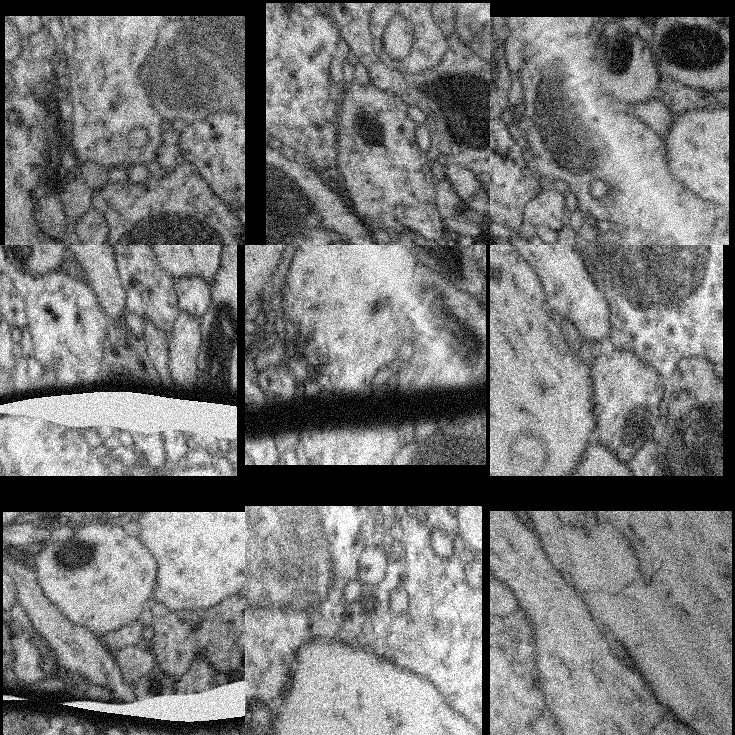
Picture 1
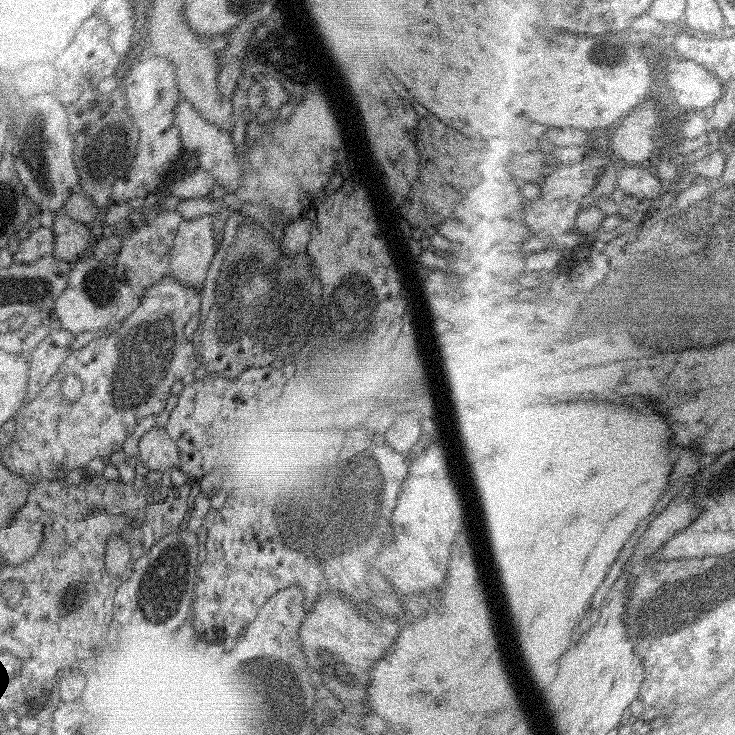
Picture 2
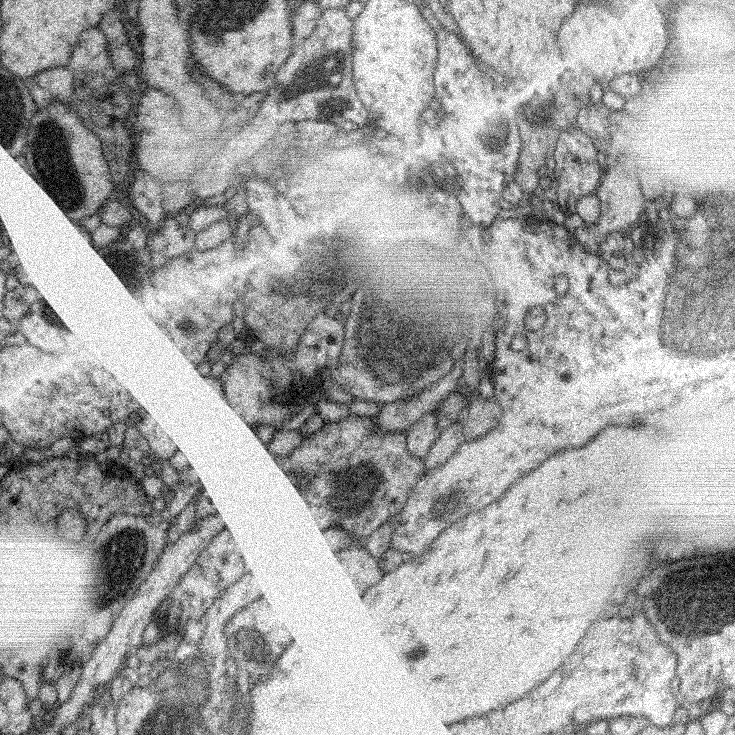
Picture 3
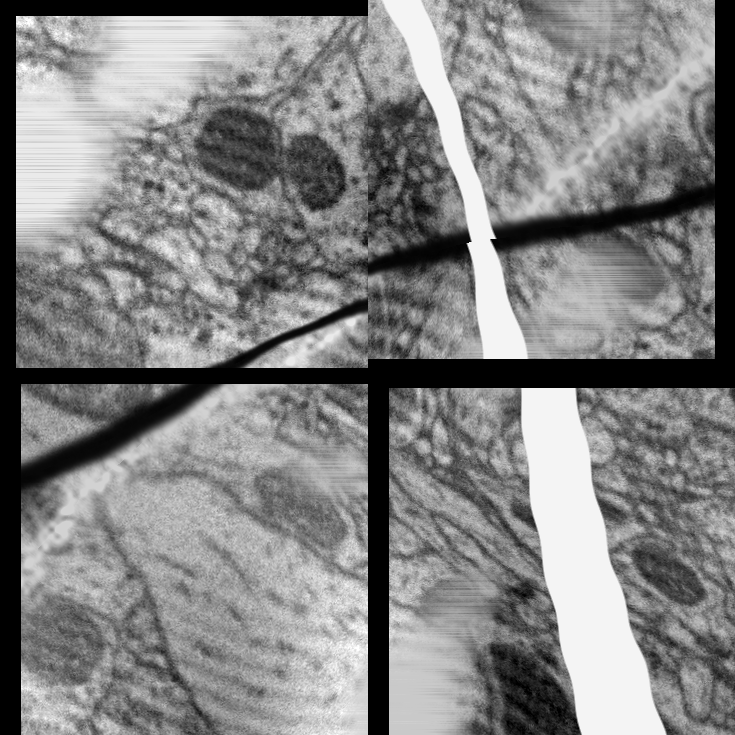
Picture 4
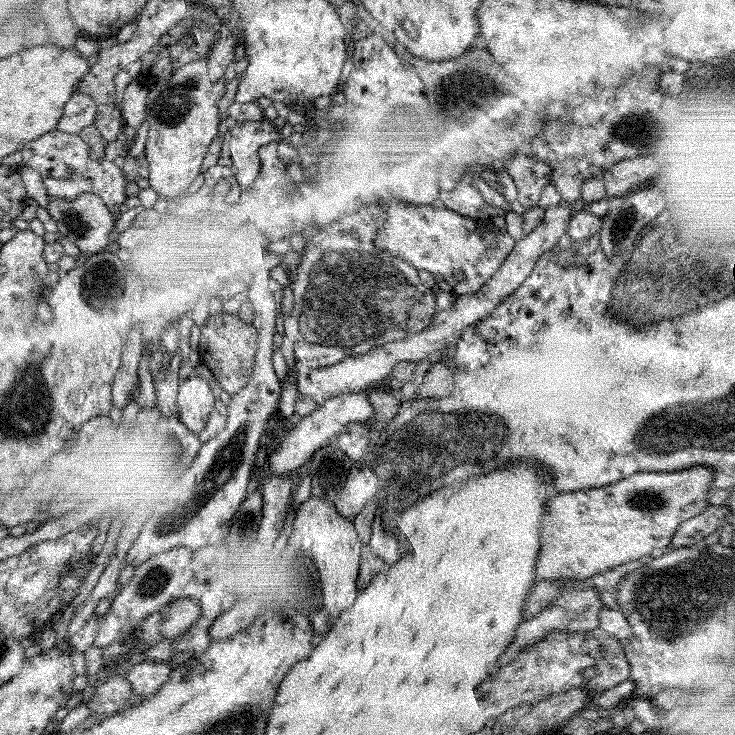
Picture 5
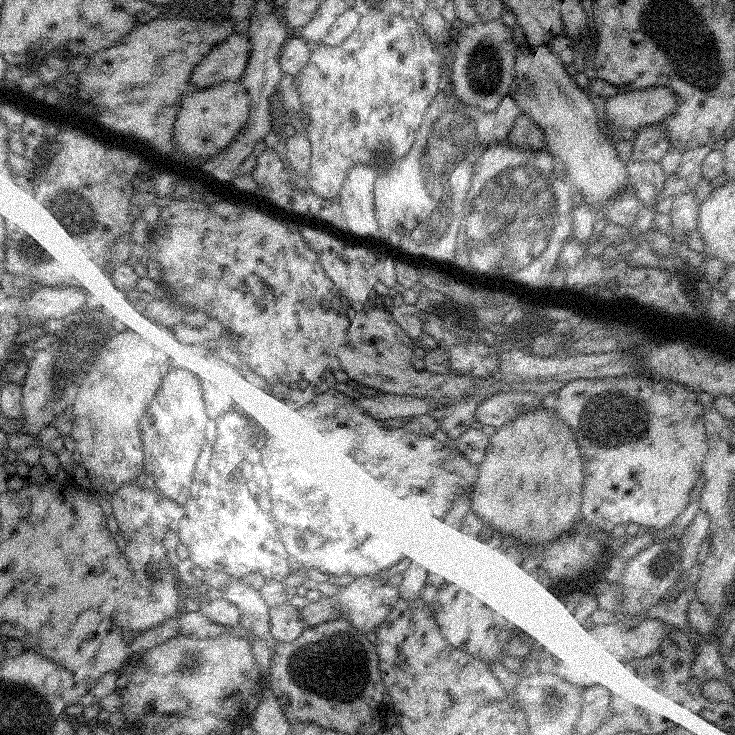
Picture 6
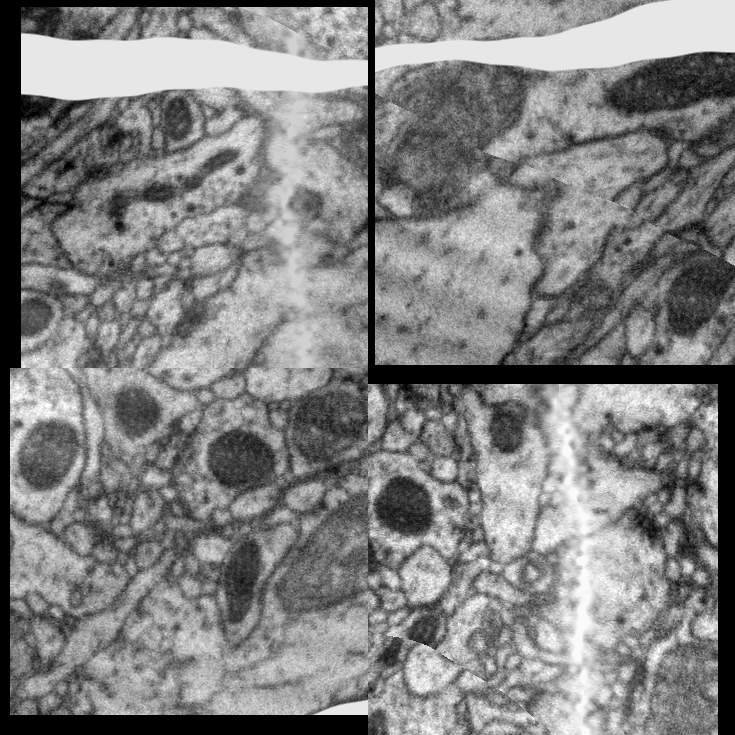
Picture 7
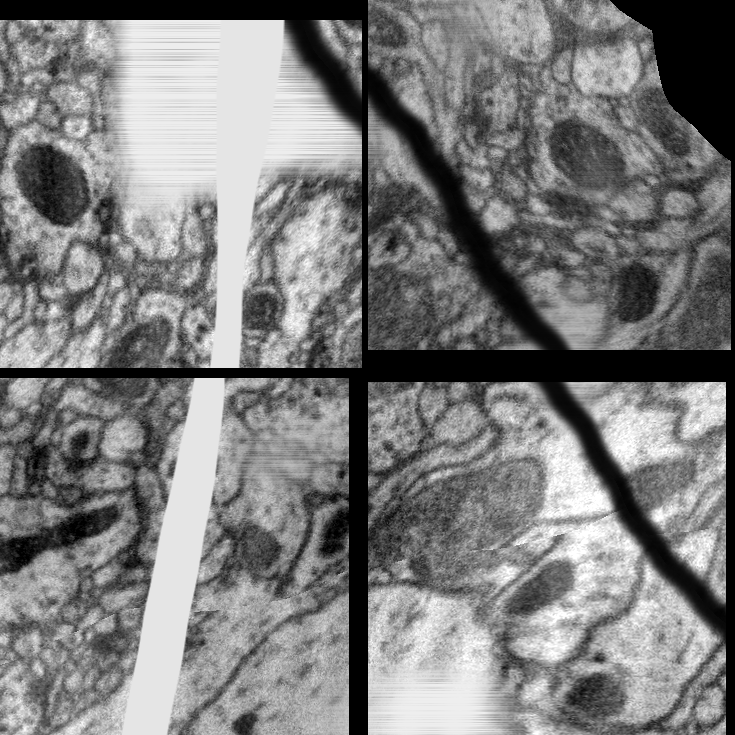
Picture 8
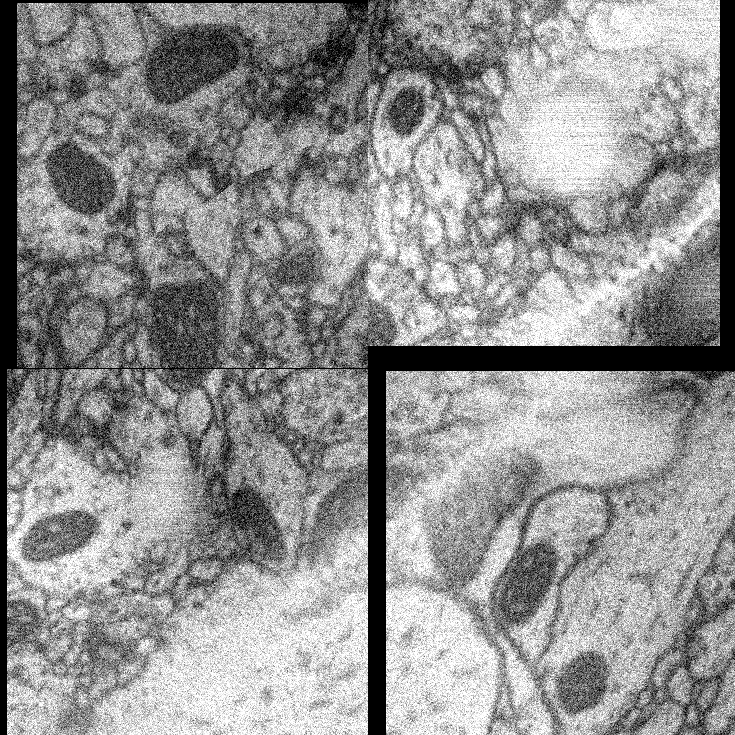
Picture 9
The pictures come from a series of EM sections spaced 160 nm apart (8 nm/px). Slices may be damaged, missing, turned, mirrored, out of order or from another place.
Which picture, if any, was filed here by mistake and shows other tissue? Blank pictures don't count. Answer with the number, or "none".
6

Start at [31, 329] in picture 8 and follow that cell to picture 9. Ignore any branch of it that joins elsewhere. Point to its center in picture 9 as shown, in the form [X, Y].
[84, 328]

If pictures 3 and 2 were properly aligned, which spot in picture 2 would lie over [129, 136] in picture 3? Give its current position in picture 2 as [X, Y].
[110, 136]

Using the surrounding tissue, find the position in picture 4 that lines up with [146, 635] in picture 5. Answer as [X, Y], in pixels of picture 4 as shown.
[688, 627]

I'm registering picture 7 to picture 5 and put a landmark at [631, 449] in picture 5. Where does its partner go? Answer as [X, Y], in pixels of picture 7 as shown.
[645, 99]

